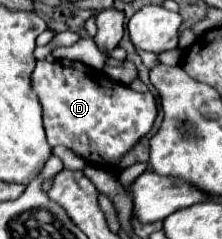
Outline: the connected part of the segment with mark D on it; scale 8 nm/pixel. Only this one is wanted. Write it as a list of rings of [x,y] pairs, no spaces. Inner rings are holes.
[[[36,61],[32,87],[42,103],[48,143],[52,147],[64,145],[72,149],[90,165],[110,167],[118,163],[118,159],[152,129],[156,119],[156,103],[150,91],[132,91],[128,85],[118,85],[102,77],[102,71],[80,61]]]

